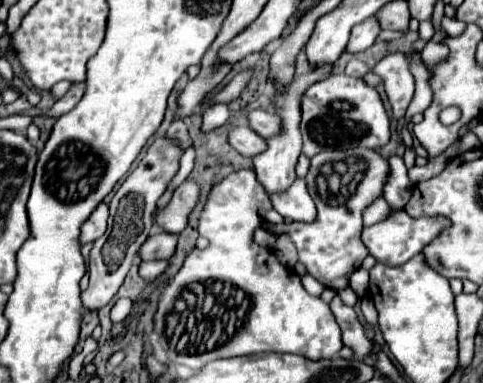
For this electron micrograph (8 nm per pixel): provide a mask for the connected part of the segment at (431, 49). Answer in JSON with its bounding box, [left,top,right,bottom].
[421,36,449,68]

